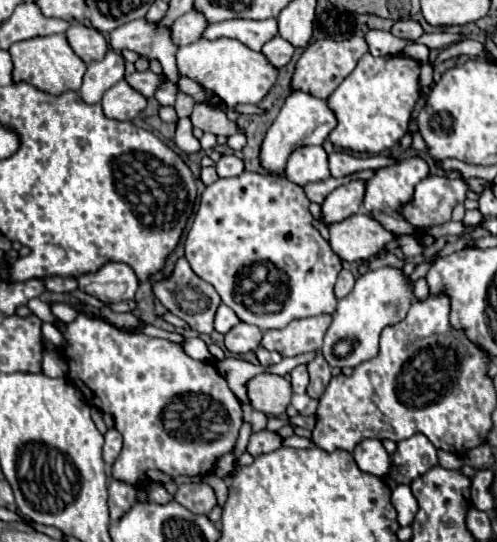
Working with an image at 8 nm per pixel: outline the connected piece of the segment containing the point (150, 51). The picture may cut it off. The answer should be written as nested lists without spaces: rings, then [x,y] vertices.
[[[136,19],[136,21],[130,21],[114,29],[110,33],[110,45],[116,51],[130,49],[142,57],[160,61],[166,79],[178,87],[178,81],[180,81],[178,69],[176,69],[176,49],[178,47],[174,45],[168,27],[162,27],[146,19]]]

